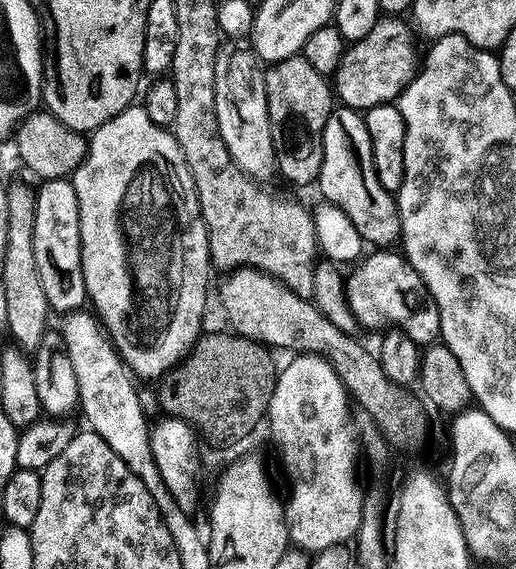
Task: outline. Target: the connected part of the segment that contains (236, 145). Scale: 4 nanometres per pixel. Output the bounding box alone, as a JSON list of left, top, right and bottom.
[214,41,276,180]

